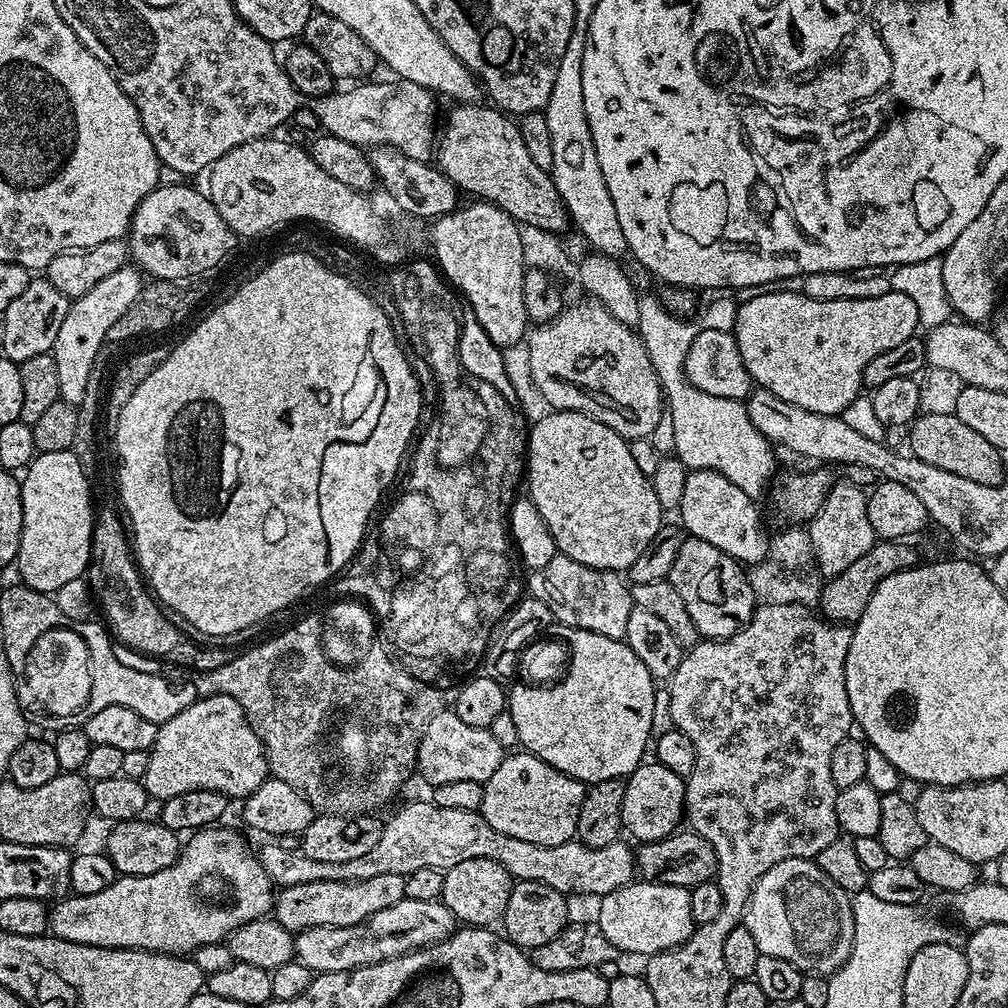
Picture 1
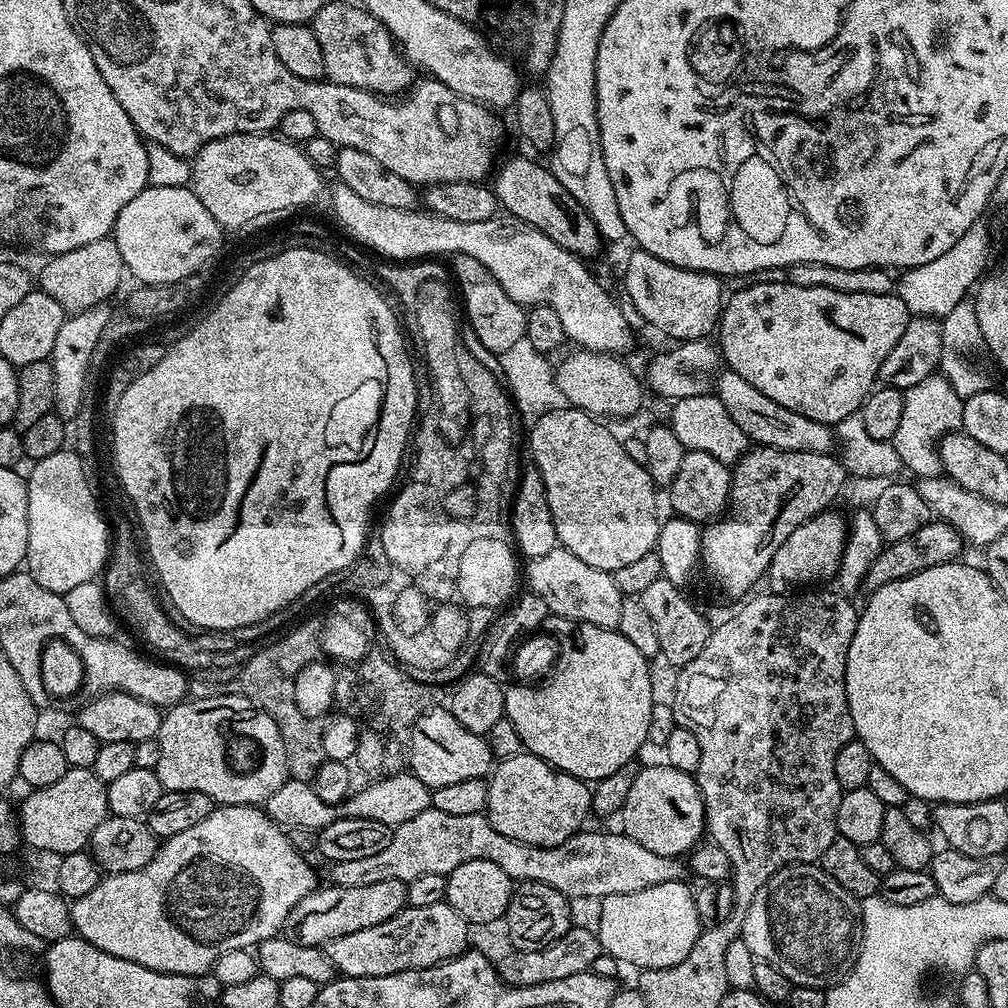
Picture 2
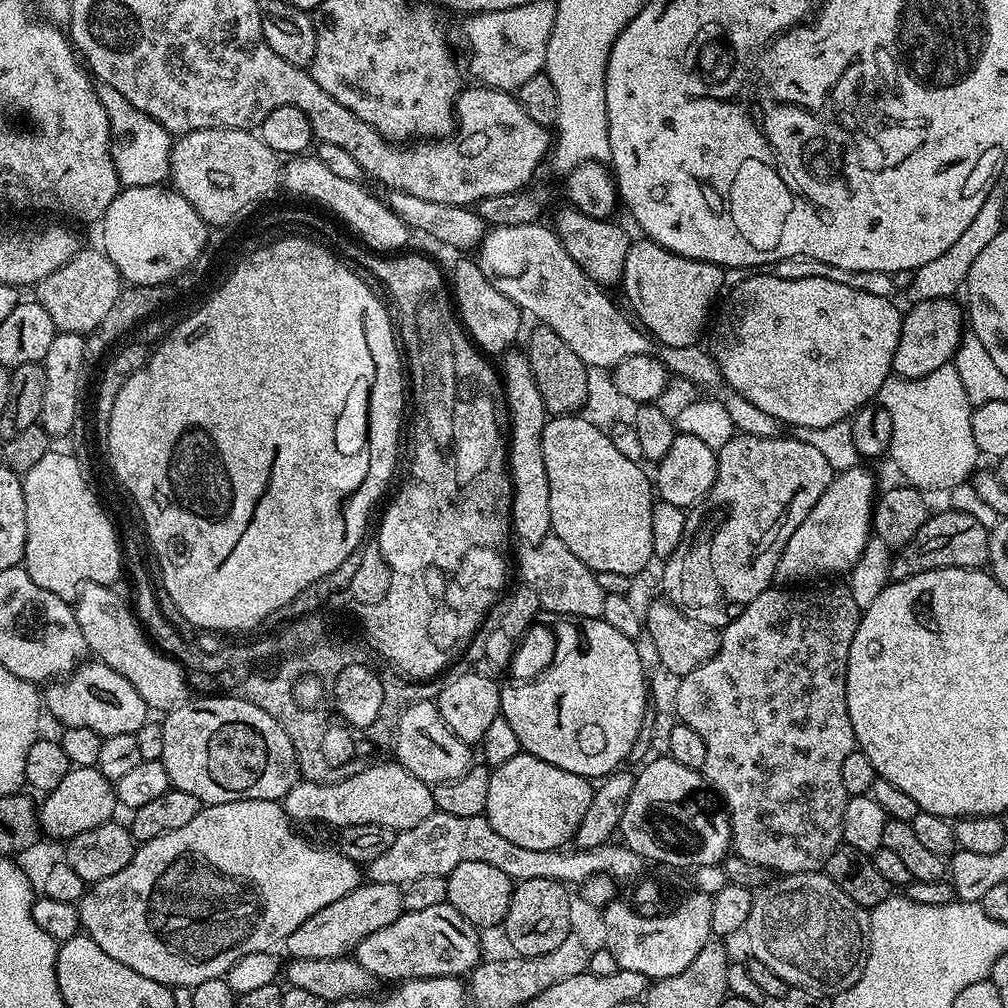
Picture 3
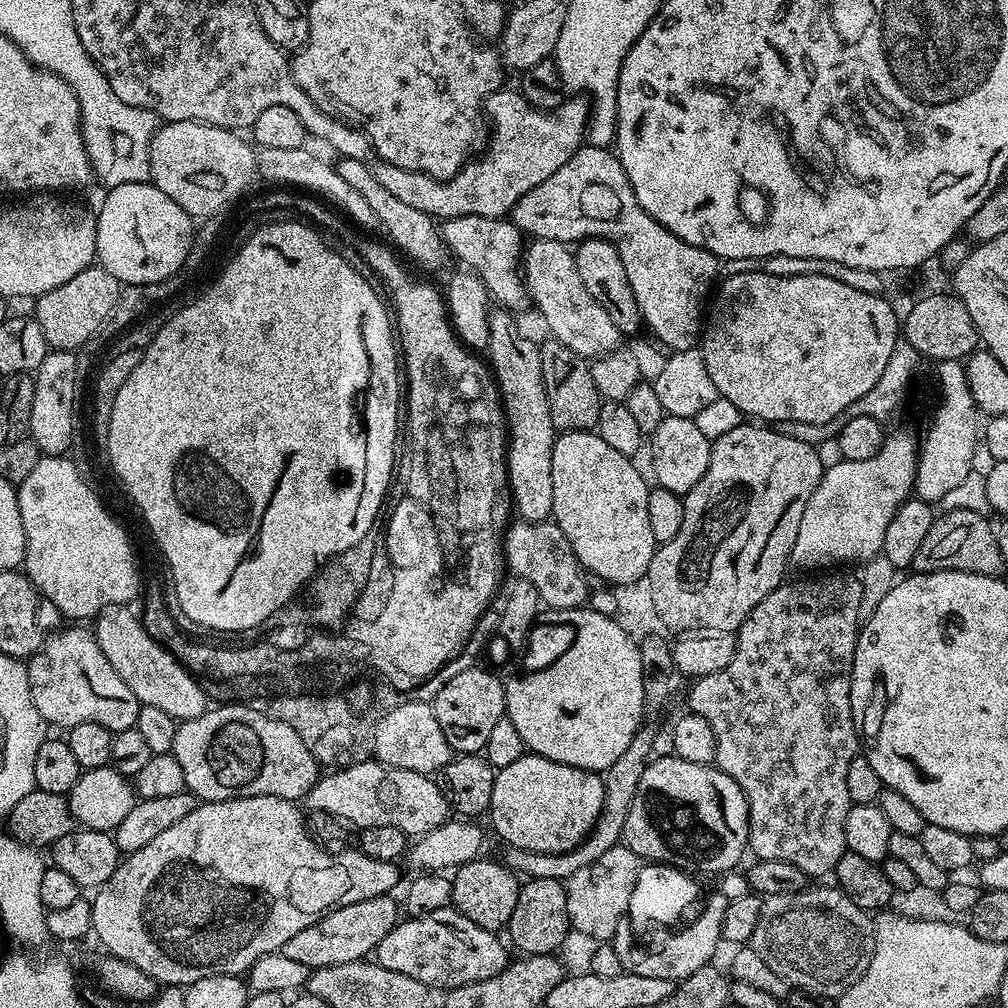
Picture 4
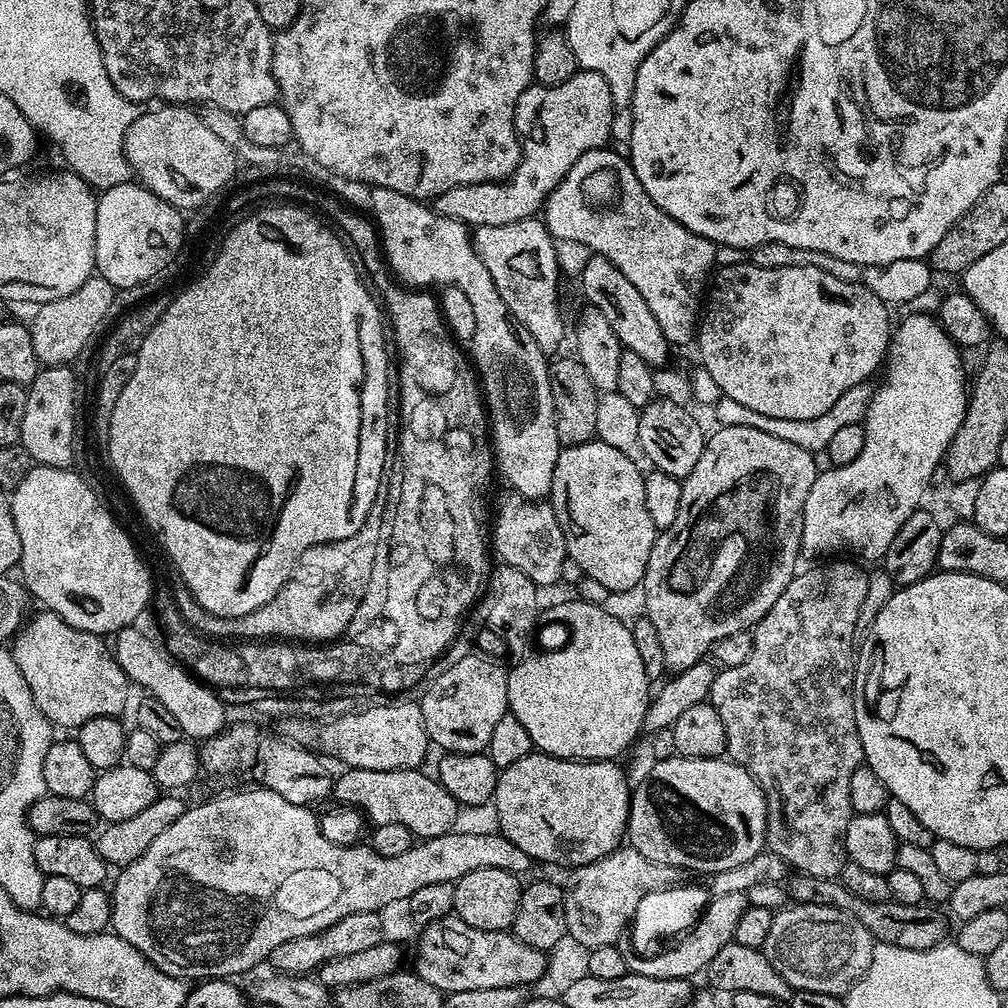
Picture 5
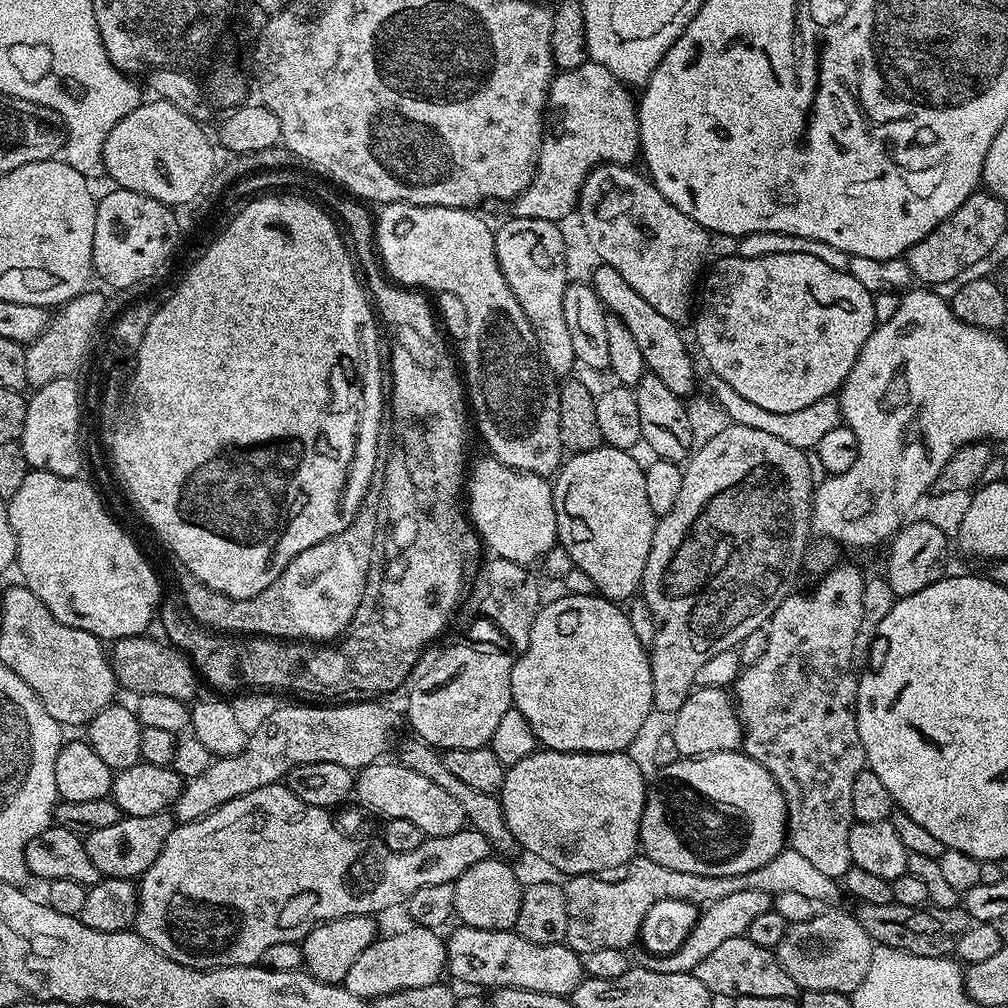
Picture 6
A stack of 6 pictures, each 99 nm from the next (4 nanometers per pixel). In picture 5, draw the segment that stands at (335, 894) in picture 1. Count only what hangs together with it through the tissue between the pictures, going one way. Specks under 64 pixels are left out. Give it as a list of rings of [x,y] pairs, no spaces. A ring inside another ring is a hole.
[[[359,912],[358,914],[346,914],[334,926],[323,928],[315,936],[303,936],[302,938],[290,938],[274,946],[270,950],[267,963],[272,964],[271,971],[281,976],[306,976],[315,973],[324,964],[334,959],[344,958],[348,954],[361,953],[372,946],[378,946],[386,940],[384,934],[384,920],[380,912]]]

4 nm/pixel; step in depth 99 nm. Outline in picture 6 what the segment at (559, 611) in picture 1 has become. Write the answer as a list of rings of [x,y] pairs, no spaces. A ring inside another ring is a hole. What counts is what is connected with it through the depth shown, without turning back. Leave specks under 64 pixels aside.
[[[484,454],[481,460],[471,461],[466,476],[466,515],[476,529],[483,547],[487,551],[489,548],[493,557],[501,556],[510,562],[532,566],[535,560],[543,561],[551,548],[558,544],[552,484],[545,477],[536,476],[532,472],[519,472],[517,468],[506,466],[491,454]]]

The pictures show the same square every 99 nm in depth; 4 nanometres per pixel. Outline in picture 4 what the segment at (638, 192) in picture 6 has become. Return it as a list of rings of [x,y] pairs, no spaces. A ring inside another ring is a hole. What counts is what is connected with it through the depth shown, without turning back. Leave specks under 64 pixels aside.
[[[582,146],[568,159],[566,166],[554,170],[546,182],[534,186],[534,190],[526,190],[526,194],[516,200],[510,219],[521,234],[537,240],[557,240],[567,246],[582,240],[608,240],[618,250],[618,258],[622,258],[626,278],[630,278],[630,290],[634,290],[634,298],[638,301],[641,321],[657,336],[655,339],[673,353],[690,351],[701,343],[702,317],[706,312],[706,301],[718,280],[720,260],[710,254],[710,250],[682,242],[682,238],[642,210],[615,151],[604,146]]]

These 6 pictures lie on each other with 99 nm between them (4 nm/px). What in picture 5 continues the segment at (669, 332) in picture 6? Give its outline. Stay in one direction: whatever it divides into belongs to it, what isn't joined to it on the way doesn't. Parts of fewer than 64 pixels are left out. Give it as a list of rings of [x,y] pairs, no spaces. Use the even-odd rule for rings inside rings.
[[[592,254],[578,277],[578,283],[588,299],[587,303],[598,309],[602,318],[606,318],[606,322],[610,322],[610,330],[618,334],[627,351],[638,354],[638,358],[653,366],[669,363],[670,345],[666,334],[662,332],[662,326],[658,326],[658,318],[654,318],[650,306],[646,306],[646,298],[638,294],[637,288],[626,279],[622,270],[618,270],[618,266],[614,266],[614,262],[610,262],[605,256]]]

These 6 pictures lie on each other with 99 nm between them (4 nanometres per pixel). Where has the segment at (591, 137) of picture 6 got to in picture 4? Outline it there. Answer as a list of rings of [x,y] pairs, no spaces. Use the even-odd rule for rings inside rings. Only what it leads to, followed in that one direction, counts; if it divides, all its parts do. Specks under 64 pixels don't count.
[[[504,86],[484,99],[483,110],[485,117],[490,121],[490,135],[486,140],[488,153],[485,156],[477,155],[475,158],[469,159],[464,167],[458,169],[449,180],[436,180],[421,172],[402,170],[381,159],[377,159],[376,164],[371,165],[372,176],[378,178],[378,183],[387,192],[394,194],[394,198],[406,202],[406,206],[414,206],[414,210],[422,210],[427,216],[437,218],[442,222],[459,216],[481,216],[482,218],[499,216],[504,218],[511,213],[516,200],[522,198],[522,194],[526,194],[526,190],[534,190],[534,186],[546,182],[546,178],[550,178],[550,174],[554,174],[554,170],[566,166],[568,159],[582,147],[586,140],[590,104],[580,94],[561,99],[556,108],[545,110],[532,107],[526,102],[526,98],[520,91],[512,89],[511,92],[507,86]]]

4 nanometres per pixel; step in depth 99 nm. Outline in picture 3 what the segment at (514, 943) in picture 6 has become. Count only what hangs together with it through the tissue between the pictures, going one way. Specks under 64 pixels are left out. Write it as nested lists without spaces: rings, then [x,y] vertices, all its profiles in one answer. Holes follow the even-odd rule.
[[[439,904],[429,906],[427,910],[404,911],[397,920],[390,922],[390,926],[382,930],[374,930],[374,934],[362,938],[362,942],[356,947],[354,958],[377,981],[403,982],[422,978],[442,978],[443,976],[464,978],[482,959],[480,936],[481,933],[475,926],[466,918],[462,918],[462,914],[458,914],[458,910],[454,910],[451,904]]]

